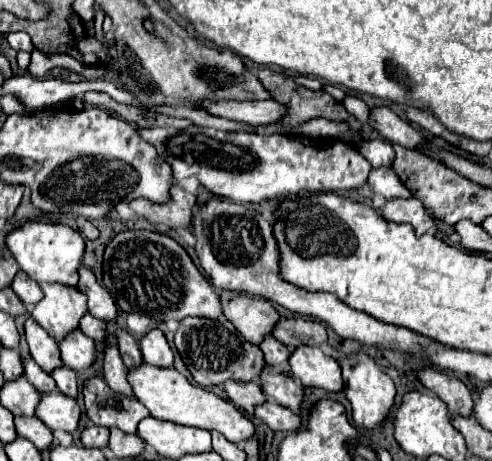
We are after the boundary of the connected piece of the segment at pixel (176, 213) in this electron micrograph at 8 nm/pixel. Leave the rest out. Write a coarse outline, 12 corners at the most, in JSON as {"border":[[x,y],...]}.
{"border":[[182,186],[170,188],[170,202],[146,198],[130,208],[168,228],[186,228],[196,196]]}

